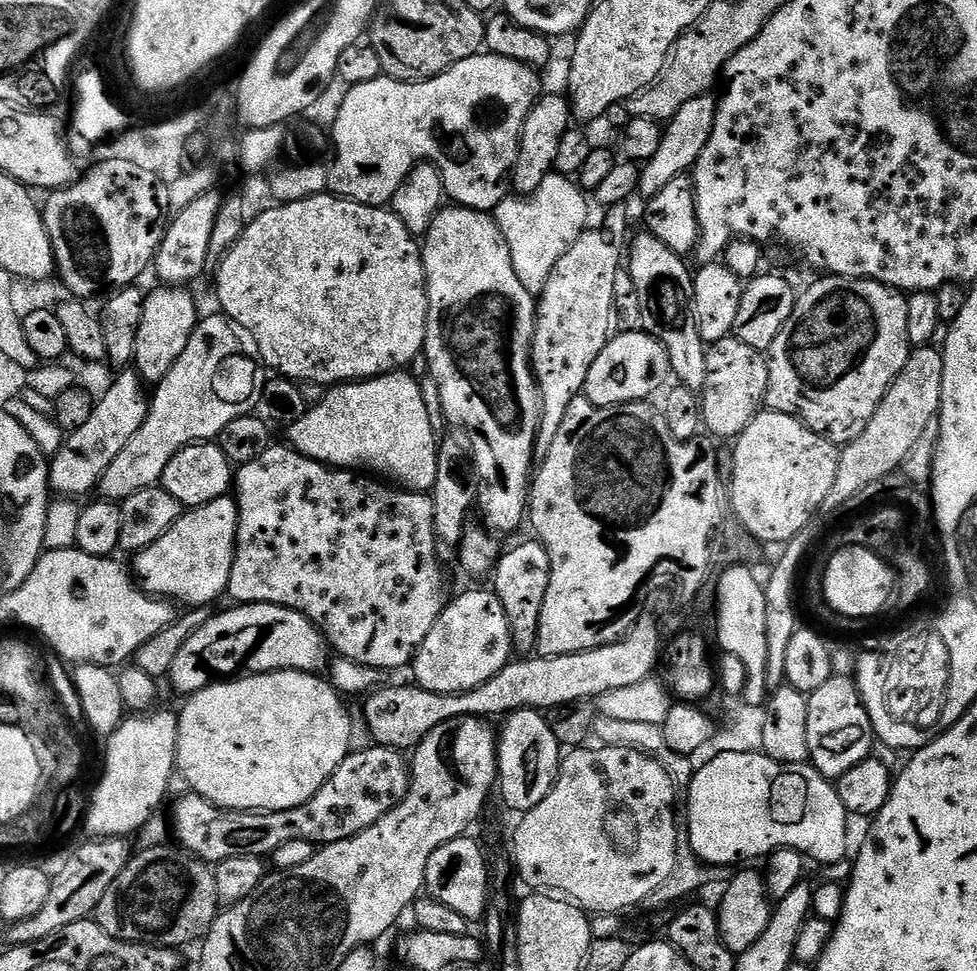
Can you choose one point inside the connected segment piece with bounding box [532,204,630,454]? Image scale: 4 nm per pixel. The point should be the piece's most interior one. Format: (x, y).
(574, 310)

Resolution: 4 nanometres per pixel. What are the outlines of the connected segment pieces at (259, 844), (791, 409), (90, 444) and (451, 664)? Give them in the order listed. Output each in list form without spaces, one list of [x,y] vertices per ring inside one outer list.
[[[371,746],[361,752],[349,752],[314,798],[290,810],[238,812],[219,808],[195,794],[181,795],[170,813],[170,832],[179,847],[213,866],[226,858],[239,856],[268,858],[285,842],[305,840],[317,846],[333,844],[354,838],[354,834],[374,826],[378,818],[390,814],[390,810],[406,798],[409,779],[410,764],[403,751]]]
[[[829,275],[816,279],[820,280],[814,281],[805,292],[801,291],[797,295],[794,310],[790,314],[790,318],[786,318],[786,326],[782,326],[782,330],[778,330],[778,338],[774,338],[774,342],[768,348],[766,353],[768,357],[768,392],[764,395],[764,402],[771,411],[790,414],[802,421],[807,428],[814,430],[819,436],[824,436],[831,444],[843,446],[854,438],[858,438],[858,434],[862,434],[862,430],[866,430],[866,426],[870,422],[870,418],[874,418],[874,410],[878,410],[886,390],[892,385],[894,378],[902,370],[902,366],[906,366],[910,351],[906,334],[908,296],[899,292],[898,289],[880,284],[876,280],[859,280],[858,278]]]
[[[120,370],[115,373],[115,380],[106,396],[95,401],[90,414],[90,422],[78,426],[78,430],[67,433],[66,439],[55,455],[51,457],[48,469],[48,483],[53,493],[64,498],[81,498],[88,491],[99,485],[106,474],[110,462],[118,458],[122,446],[138,434],[144,424],[150,403],[145,381],[140,379],[135,370]]]
[[[495,591],[488,592],[464,592],[460,597],[449,599],[444,605],[442,614],[430,626],[430,634],[422,642],[422,646],[414,657],[414,669],[416,668],[415,683],[425,688],[427,692],[437,692],[443,696],[453,696],[459,692],[469,692],[482,682],[490,682],[498,670],[502,670],[510,662],[514,652],[512,635],[510,634],[510,622],[506,622],[506,610],[502,610],[502,602],[496,596]]]

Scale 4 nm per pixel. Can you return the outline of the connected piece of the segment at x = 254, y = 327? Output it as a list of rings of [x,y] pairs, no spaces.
[[[321,194],[319,196],[311,196],[305,200],[298,202],[290,202],[289,204],[277,203],[276,208],[268,208],[261,216],[256,216],[247,221],[244,226],[244,233],[236,239],[236,245],[220,259],[216,272],[216,300],[220,303],[219,311],[223,313],[229,321],[235,322],[241,329],[245,328],[246,331],[252,335],[252,340],[256,343],[256,348],[260,351],[259,359],[269,364],[273,369],[273,373],[281,376],[287,376],[288,379],[294,381],[309,380],[310,382],[318,382],[325,386],[335,386],[337,384],[346,384],[354,380],[370,380],[374,376],[385,376],[387,372],[395,372],[397,370],[407,369],[408,363],[411,362],[415,356],[419,357],[424,351],[424,339],[426,338],[426,326],[428,325],[428,286],[424,282],[424,258],[422,255],[421,245],[418,243],[417,237],[410,234],[410,230],[406,230],[406,226],[402,226],[402,222],[396,215],[387,207],[371,208],[368,204],[359,204],[353,200],[346,200],[342,196],[335,194]]]

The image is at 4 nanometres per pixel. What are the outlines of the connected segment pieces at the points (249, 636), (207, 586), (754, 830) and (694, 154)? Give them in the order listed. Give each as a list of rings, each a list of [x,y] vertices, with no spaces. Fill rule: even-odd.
[[[241,604],[231,606],[225,612],[217,611],[190,638],[182,650],[178,650],[174,658],[174,666],[168,672],[167,679],[172,680],[172,688],[180,698],[193,696],[203,688],[209,688],[213,682],[239,678],[257,672],[311,672],[320,674],[330,663],[330,645],[324,639],[319,628],[289,608],[274,606],[273,604]]]
[[[231,495],[214,498],[214,502],[203,504],[201,508],[185,511],[183,516],[150,546],[135,553],[136,568],[134,579],[150,596],[163,598],[183,606],[212,606],[215,600],[228,590],[228,579],[236,553],[236,527],[238,526],[238,506]]]
[[[719,753],[712,762],[694,772],[686,787],[688,793],[689,846],[698,860],[708,865],[740,866],[743,860],[767,858],[779,848],[793,848],[809,861],[836,864],[848,852],[848,820],[850,814],[838,798],[836,785],[821,776],[811,763],[783,764],[756,753]]]
[[[712,94],[690,98],[690,102],[686,102],[686,106],[682,106],[682,110],[678,110],[678,114],[674,114],[672,119],[663,125],[654,158],[643,161],[640,168],[638,192],[641,197],[644,195],[644,198],[650,198],[658,194],[658,190],[664,189],[669,182],[674,182],[674,178],[695,168],[702,150],[706,150],[706,142],[710,142],[717,103],[717,97]]]

